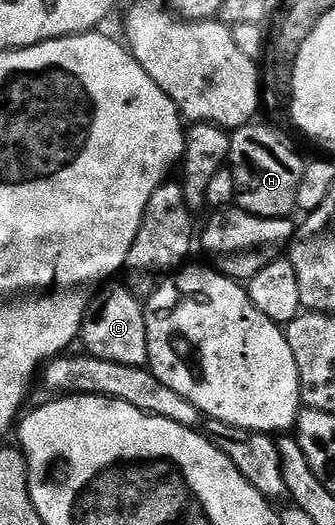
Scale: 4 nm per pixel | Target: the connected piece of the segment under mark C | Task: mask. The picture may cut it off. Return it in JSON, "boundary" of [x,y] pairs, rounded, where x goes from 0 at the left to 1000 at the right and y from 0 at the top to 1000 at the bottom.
{"boundary":[[[313,541],[281,558],[248,602],[236,651],[263,672],[296,686],[331,686],[382,697],[445,695],[439,617],[424,570],[409,570],[373,545]]]}

